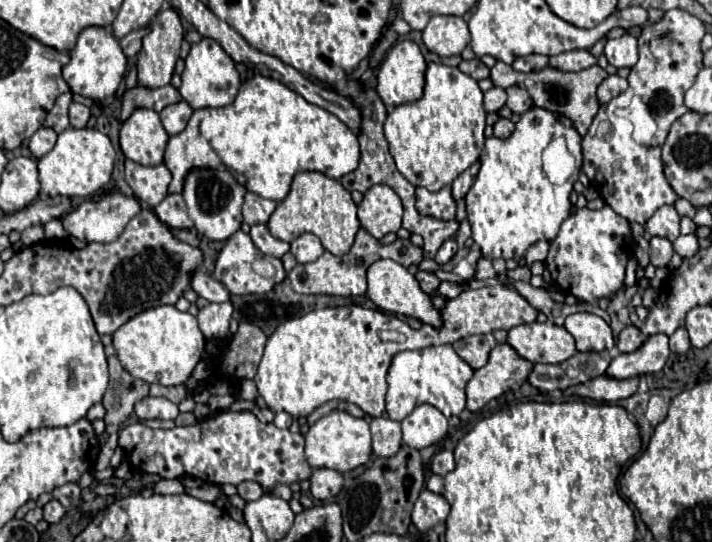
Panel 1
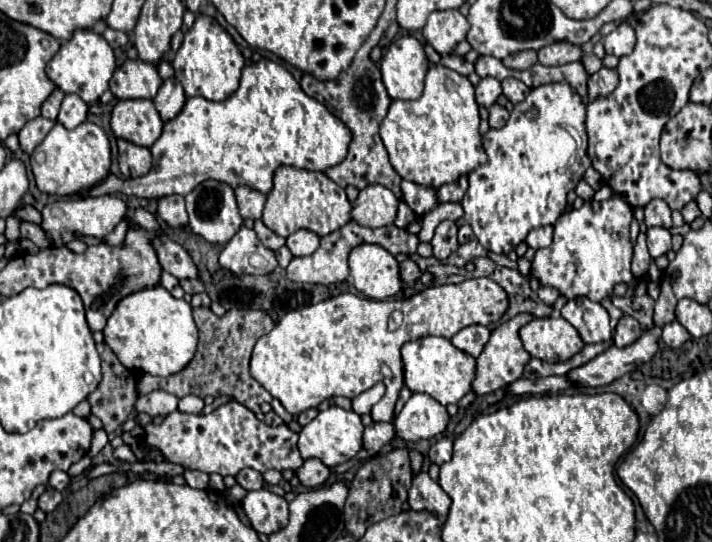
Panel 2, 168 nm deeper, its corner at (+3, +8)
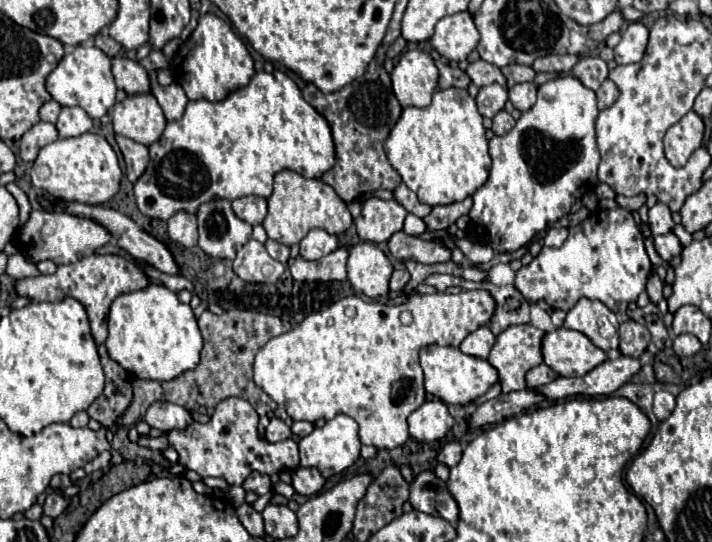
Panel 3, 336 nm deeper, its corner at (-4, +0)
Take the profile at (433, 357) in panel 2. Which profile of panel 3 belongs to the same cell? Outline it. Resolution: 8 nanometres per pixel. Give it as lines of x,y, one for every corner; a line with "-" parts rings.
452,346
424,348
420,352
420,364
424,370
426,392
438,396
446,404
462,404
464,406
464,404
480,398
482,394
486,394
486,390
498,382
498,372
494,366
490,366
488,360
468,356
468,354
460,352
460,348
452,348

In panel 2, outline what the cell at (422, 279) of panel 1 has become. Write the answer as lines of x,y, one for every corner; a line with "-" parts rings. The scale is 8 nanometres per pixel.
411,258
403,260
399,266
401,266
401,276
403,276
403,280
407,284
413,284
413,282
417,282
421,278
421,270
419,270
419,266

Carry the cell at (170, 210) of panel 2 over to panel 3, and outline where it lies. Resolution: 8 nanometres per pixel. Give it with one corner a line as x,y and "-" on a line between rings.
178,212
168,220
168,236
180,246
192,248
198,244
198,228
196,216
188,212

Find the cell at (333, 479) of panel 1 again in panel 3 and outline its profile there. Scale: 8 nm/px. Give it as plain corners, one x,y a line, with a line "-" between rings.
296,468
292,472
292,488
302,496
314,496
322,490
324,478
316,468

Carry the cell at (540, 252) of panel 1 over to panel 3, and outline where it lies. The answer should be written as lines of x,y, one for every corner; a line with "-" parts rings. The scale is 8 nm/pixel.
552,228
544,236
544,244
546,246
562,246
566,238
568,238
568,228

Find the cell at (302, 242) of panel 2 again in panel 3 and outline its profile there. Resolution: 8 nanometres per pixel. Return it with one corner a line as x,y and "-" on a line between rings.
310,230
302,242
300,242
300,256
306,260
318,260
330,252
340,248
340,240
334,234
328,234
326,230

